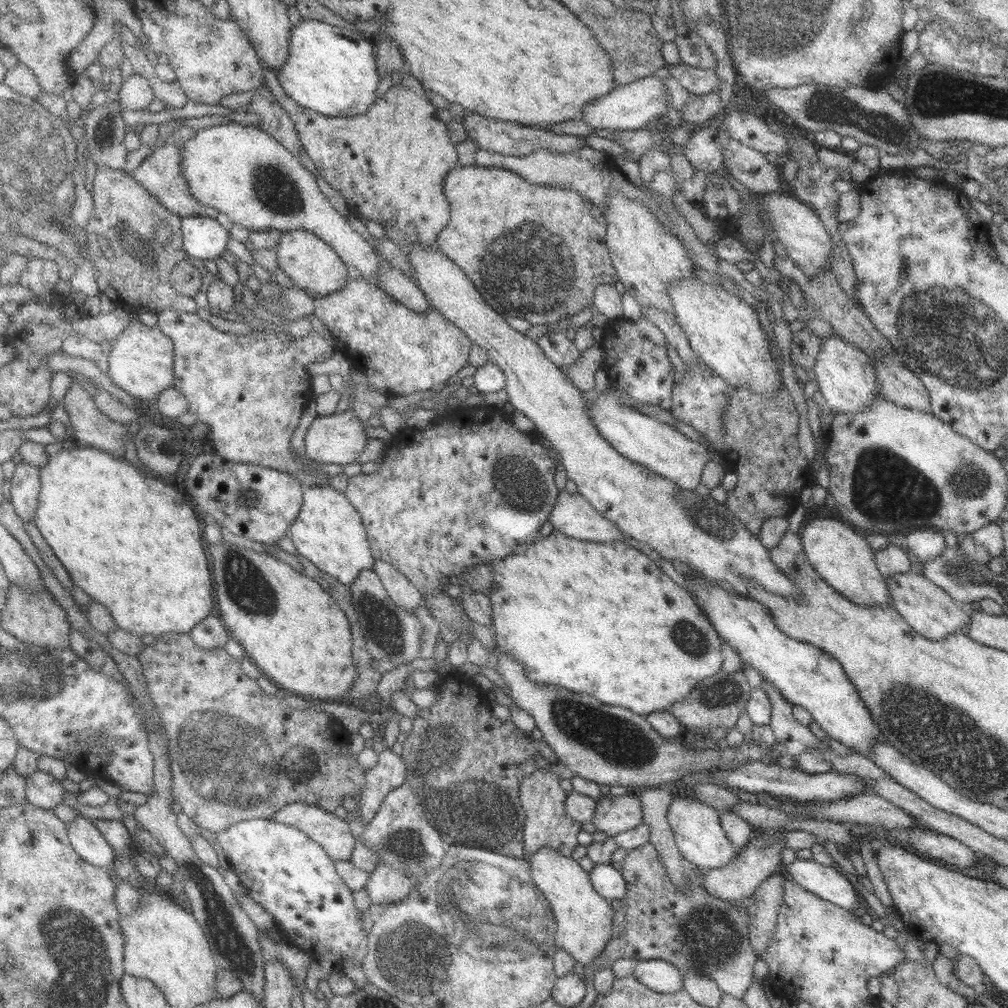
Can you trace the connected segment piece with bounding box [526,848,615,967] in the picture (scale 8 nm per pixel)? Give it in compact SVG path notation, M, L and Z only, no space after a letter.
M542 848L526 860L530 864L529 870L534 884L550 901L555 914L556 949L567 951L576 963L584 967L597 967L598 957L602 955L614 934L612 917L615 911L612 910L611 901L594 890L589 872L584 871L578 861L570 856L551 848Z

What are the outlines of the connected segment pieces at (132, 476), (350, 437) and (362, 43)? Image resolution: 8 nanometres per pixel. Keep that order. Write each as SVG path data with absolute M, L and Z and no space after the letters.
M66 445L57 455L54 455L52 460L49 460L49 463L42 469L42 483L41 505L35 519L38 527L48 542L56 548L56 554L66 564L66 568L72 572L74 582L80 588L84 588L88 594L92 594L94 600L110 606L109 609L113 612L119 628L137 633L142 637L145 634L152 634L156 638L170 632L191 633L201 622L212 615L212 612L216 612L214 610L216 608L215 574L212 574L212 570L210 570L212 558L208 558L208 554L206 554L208 546L204 546L203 516L197 511L196 505L190 500L187 493L182 494L178 488L162 482L162 478L144 469L140 470L134 464L130 464L116 455L85 445L75 448Z
M354 398L350 400L350 408L331 415L317 416L312 424L307 428L305 436L306 458L321 463L322 465L337 464L346 465L356 462L358 457L364 453L368 436L364 431L364 423L354 415L354 409L351 409Z
M306 18L300 24L294 25L292 54L279 75L286 92L296 103L326 117L356 117L366 113L377 100L376 88L380 82L374 46L365 39L363 34L348 28L338 28L320 20L312 20L312 18Z

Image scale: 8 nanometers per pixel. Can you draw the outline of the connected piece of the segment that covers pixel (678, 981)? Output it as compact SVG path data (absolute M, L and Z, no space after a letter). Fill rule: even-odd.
M666 960L638 961L633 976L659 994L674 994L683 989L684 975Z

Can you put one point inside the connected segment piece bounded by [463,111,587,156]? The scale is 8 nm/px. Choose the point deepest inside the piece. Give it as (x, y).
(507, 138)

